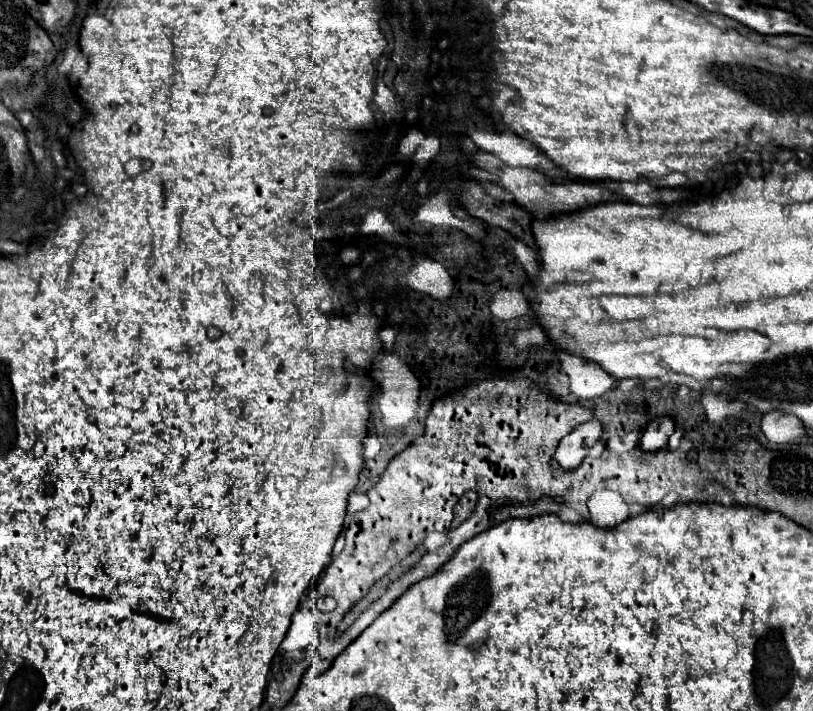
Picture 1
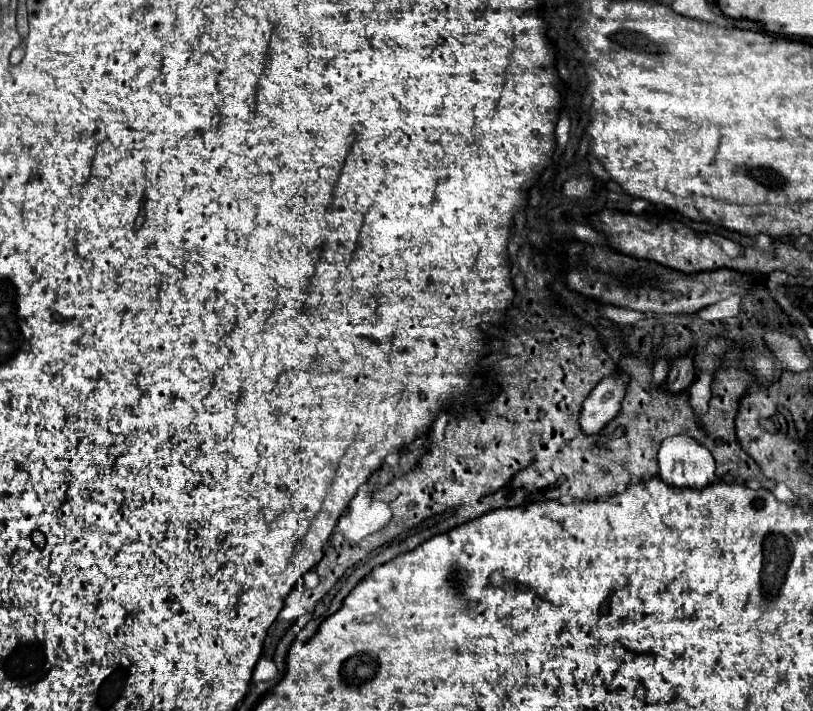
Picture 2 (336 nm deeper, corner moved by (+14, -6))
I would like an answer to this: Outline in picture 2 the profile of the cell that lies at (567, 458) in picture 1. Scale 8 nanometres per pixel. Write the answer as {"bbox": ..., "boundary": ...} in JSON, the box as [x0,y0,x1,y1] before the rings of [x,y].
{"bbox":[580,376,626,436],"boundary":[[[608,376],[590,392],[580,414],[580,428],[586,436],[598,434],[620,412],[626,384],[626,376]]]}

